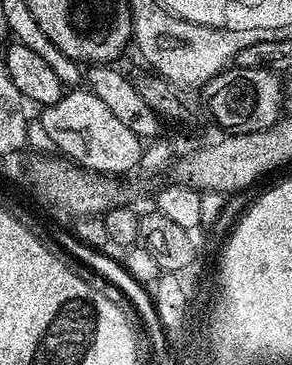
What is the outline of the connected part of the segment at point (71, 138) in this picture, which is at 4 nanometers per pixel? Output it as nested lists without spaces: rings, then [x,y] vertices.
[[[73,88],[62,93],[58,102],[40,111],[39,120],[47,136],[51,136],[54,147],[68,161],[94,174],[122,176],[131,173],[133,169],[136,171],[141,165],[142,139],[88,88]]]

